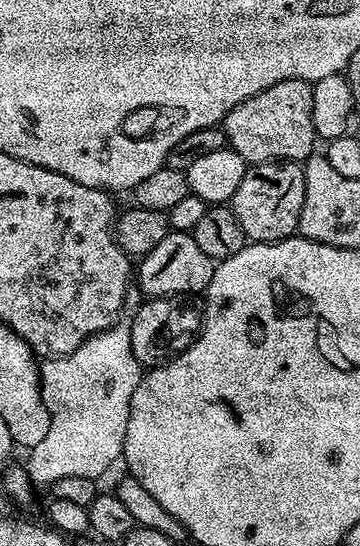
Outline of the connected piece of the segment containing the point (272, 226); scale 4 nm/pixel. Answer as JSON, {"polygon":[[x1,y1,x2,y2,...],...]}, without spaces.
{"polygon":[[261,162,245,172,230,208,251,242,280,242,298,231,301,208,305,204,305,176,298,162]]}

